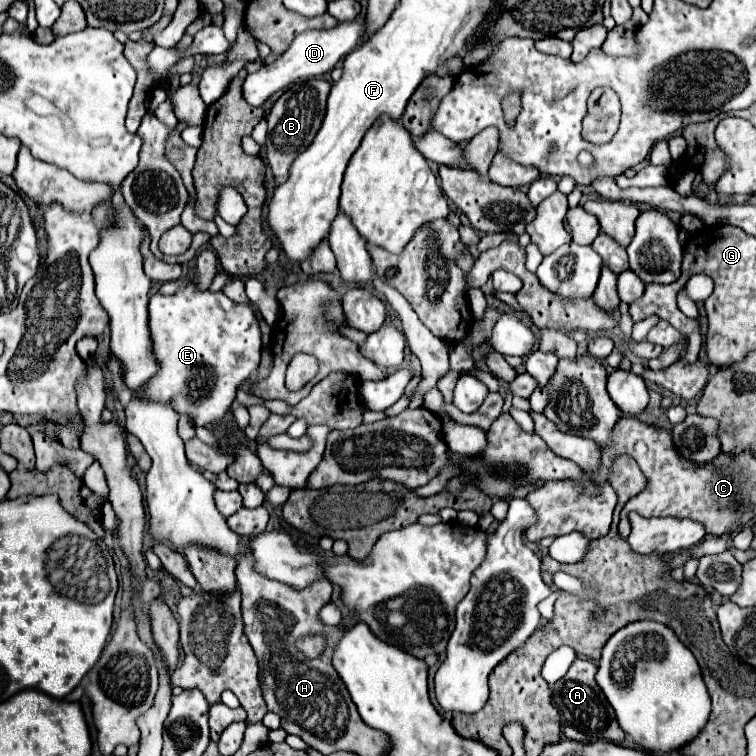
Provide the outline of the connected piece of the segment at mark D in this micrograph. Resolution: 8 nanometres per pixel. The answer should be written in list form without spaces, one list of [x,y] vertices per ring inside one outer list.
[[[356,18],[350,22],[340,22],[332,30],[312,30],[312,32],[300,34],[298,38],[294,38],[292,46],[282,56],[278,56],[272,64],[262,64],[258,72],[252,72],[244,78],[244,84],[242,84],[244,100],[252,106],[262,106],[274,92],[286,88],[288,84],[296,80],[316,78],[330,72],[342,56],[350,54],[360,44],[364,28],[366,28],[366,20]]]

